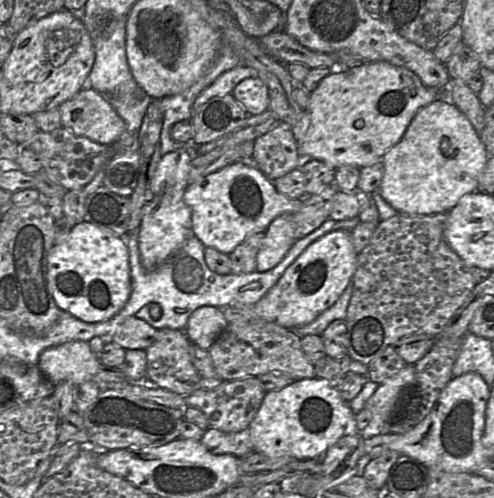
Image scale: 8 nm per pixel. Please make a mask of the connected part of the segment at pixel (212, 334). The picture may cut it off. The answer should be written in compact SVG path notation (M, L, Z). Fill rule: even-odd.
M205 305L191 313L184 333L190 342L208 350L227 325L219 307Z

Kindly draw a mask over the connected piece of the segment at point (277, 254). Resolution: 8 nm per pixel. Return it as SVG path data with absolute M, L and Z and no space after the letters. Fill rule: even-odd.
M282 214L269 224L256 257L257 272L266 272L278 265L294 244L292 216Z

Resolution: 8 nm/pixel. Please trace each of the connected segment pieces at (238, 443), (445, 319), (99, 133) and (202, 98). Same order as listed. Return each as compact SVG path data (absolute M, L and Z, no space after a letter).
M208 428L200 442L213 454L232 454L241 457L253 451L249 428L239 432L223 432Z
M397 213L388 220L380 221L371 237L369 243L358 255L357 267L353 274L353 291L347 309L346 322L348 330L348 349L347 352L352 360L358 361L364 365L368 365L375 357L377 357L386 347L393 345L403 336L412 334L429 334L432 336L439 335L456 311L465 303L467 298L474 290L476 283L468 267L464 261L451 249L447 243L444 231L447 226L448 213L436 213L432 215L407 215Z
M83 87L58 108L63 127L94 142L111 145L126 131L124 120L108 99L91 87Z
M239 65L222 73L213 83L205 88L192 104L194 110L198 110L205 102L213 97L231 94L238 83L246 78L255 76L255 71L247 66Z

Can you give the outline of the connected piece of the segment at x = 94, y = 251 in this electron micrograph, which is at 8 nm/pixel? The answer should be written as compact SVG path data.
M82 221L74 225L61 243L50 249L47 257L48 284L57 307L85 322L103 322L114 317L131 294L131 276L127 234L117 236L95 224Z

